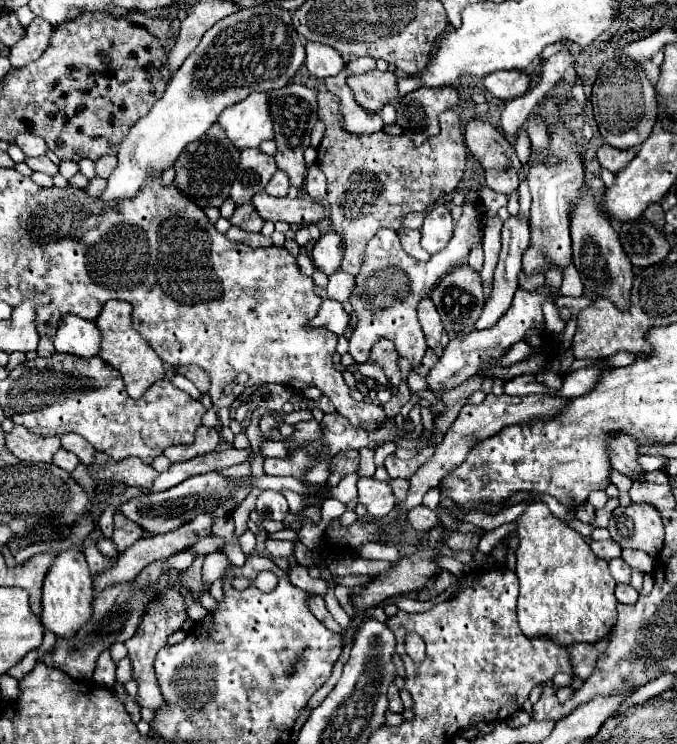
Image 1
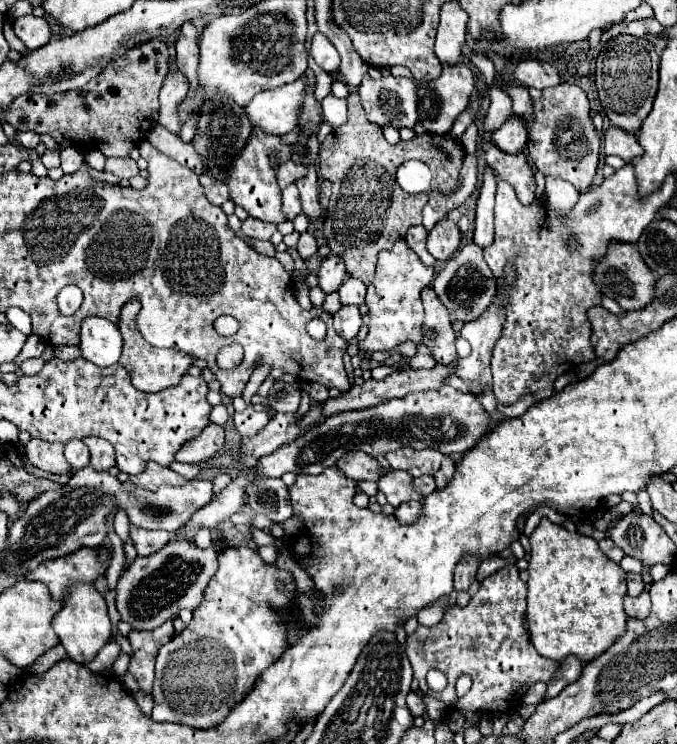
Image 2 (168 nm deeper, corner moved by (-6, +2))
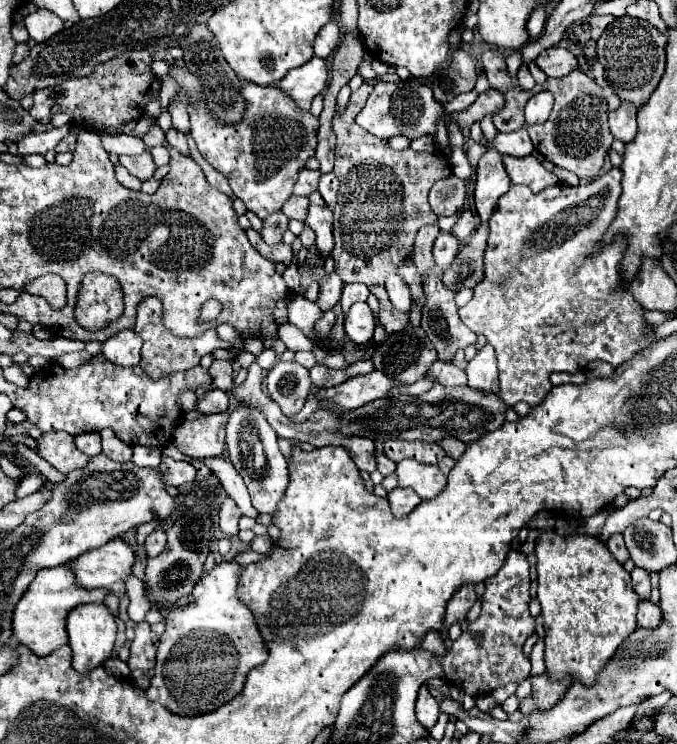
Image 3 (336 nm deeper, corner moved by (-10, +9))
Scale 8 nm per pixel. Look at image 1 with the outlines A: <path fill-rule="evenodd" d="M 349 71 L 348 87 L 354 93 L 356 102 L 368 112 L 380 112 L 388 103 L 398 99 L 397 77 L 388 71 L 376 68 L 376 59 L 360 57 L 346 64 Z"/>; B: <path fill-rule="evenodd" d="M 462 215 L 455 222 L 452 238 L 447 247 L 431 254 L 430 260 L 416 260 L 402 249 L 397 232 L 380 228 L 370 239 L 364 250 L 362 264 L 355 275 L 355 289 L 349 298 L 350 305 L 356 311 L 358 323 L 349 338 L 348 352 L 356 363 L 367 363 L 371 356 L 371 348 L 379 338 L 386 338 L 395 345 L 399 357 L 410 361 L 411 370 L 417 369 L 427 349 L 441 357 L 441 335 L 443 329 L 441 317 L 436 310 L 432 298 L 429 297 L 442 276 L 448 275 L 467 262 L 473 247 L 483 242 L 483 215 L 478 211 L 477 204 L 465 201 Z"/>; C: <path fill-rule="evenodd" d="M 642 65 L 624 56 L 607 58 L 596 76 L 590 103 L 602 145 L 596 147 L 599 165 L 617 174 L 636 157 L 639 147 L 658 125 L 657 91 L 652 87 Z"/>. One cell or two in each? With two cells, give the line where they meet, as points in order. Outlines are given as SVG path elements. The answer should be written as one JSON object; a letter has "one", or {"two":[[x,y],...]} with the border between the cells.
{"A":{"two":[[376,68],[362,72],[349,74]]},"B":{"two":[[428,297],[426,296],[416,307],[418,322],[428,347]]},"C":{"two":[[602,143],[620,149],[632,146],[636,148]]}}

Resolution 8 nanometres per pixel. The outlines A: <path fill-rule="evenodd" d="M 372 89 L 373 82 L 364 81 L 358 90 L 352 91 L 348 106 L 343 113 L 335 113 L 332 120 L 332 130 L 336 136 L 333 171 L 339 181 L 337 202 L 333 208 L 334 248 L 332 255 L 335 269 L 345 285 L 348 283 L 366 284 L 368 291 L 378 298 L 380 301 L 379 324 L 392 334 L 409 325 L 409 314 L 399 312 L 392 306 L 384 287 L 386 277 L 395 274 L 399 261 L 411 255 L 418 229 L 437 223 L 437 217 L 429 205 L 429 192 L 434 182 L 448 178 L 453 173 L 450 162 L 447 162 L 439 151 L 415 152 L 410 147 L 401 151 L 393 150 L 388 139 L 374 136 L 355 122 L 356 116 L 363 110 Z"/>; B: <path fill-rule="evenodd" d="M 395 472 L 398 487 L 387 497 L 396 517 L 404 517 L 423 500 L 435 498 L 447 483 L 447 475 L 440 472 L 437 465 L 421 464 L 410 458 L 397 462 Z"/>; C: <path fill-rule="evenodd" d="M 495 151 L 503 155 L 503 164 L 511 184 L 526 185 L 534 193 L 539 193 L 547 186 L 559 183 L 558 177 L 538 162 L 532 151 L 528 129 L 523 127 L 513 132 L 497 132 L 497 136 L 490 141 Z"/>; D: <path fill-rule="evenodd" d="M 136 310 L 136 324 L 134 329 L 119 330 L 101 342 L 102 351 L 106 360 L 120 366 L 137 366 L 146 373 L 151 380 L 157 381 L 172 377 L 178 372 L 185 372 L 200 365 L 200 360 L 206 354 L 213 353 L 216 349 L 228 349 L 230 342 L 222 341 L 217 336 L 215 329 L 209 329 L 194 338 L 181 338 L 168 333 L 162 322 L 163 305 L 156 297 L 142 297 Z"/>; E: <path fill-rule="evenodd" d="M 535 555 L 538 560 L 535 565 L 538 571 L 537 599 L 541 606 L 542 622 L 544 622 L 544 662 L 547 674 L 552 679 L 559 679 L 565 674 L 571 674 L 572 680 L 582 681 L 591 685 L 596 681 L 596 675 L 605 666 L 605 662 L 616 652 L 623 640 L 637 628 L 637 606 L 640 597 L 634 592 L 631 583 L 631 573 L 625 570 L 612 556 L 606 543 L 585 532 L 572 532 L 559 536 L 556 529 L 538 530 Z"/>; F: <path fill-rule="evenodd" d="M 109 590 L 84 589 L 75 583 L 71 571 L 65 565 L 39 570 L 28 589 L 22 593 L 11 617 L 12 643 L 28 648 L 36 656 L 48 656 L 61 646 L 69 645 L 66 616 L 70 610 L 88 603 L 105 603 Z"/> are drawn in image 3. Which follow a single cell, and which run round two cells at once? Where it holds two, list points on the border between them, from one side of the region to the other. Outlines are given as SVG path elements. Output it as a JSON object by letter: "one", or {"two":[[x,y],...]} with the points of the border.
{"A":"one","B":{"two":[[398,487],[409,487],[422,500]]},"C":{"two":[[503,155],[517,156],[531,155]]},"D":{"two":[[133,330],[141,340],[139,364]]},"E":"one","F":"one"}

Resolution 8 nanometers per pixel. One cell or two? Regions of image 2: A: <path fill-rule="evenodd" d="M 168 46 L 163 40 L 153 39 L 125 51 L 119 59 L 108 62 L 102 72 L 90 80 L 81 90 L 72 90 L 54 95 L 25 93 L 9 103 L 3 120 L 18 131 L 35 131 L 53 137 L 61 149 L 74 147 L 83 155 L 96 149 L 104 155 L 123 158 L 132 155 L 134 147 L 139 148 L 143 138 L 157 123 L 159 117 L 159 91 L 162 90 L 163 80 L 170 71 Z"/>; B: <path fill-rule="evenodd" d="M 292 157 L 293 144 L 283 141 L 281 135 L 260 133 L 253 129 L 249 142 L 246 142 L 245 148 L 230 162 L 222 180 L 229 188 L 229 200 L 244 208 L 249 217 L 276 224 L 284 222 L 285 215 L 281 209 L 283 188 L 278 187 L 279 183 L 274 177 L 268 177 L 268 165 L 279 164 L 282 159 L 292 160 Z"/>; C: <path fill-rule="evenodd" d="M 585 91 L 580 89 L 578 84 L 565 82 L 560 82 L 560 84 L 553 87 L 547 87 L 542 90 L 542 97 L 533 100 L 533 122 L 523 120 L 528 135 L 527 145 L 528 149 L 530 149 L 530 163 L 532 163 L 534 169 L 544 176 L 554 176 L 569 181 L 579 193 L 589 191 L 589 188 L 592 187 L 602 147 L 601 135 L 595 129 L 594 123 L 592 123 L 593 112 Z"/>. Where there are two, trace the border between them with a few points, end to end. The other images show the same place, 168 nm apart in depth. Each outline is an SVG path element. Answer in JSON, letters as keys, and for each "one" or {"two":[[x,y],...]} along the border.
{"A":"one","B":"one","C":"one"}

